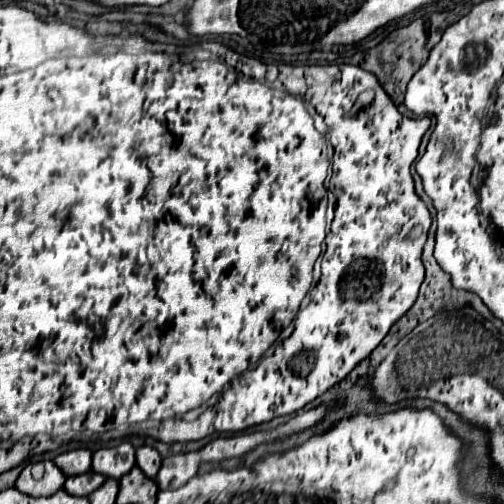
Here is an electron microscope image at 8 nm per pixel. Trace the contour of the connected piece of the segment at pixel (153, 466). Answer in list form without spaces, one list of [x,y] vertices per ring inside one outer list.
[[[140,446],[136,450],[136,464],[138,464],[138,468],[148,478],[156,478],[158,470],[160,470],[160,462],[162,462],[162,458],[160,458],[160,454],[158,454],[156,448],[152,448],[152,446]]]

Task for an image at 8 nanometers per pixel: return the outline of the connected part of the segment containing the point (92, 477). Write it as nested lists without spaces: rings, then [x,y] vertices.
[[[90,470],[86,474],[78,474],[74,478],[68,478],[64,484],[64,490],[74,496],[88,496],[96,488],[100,488],[104,482],[106,482],[106,478],[102,478],[102,474],[94,474]]]

